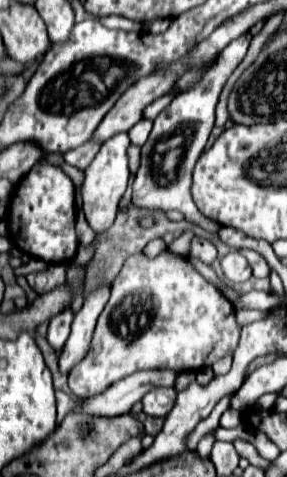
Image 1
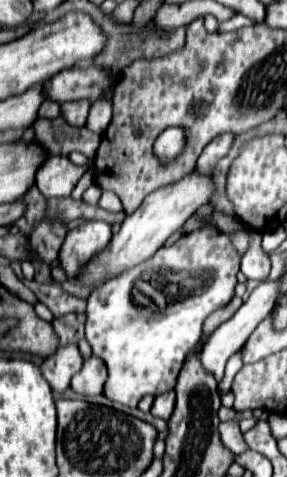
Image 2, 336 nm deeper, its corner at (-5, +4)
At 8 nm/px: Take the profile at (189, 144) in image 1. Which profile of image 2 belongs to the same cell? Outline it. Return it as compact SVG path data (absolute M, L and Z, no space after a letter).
M168 127L154 141L154 155L162 165L168 165L182 155L186 143L188 143L188 137L184 127Z

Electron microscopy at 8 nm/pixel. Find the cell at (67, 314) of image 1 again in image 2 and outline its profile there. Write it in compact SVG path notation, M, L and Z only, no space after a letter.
M62 345L50 357L46 357L40 369L54 391L64 391L70 385L70 377L78 367L82 367L82 361L84 359L78 345Z

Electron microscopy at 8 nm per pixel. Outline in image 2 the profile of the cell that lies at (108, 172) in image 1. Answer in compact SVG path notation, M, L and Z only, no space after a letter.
M90 219L84 225L70 229L60 249L60 263L70 277L112 237L112 225L102 219Z

